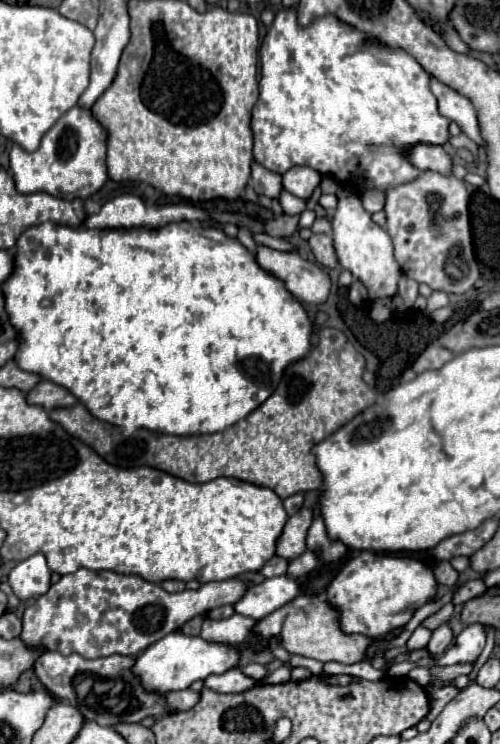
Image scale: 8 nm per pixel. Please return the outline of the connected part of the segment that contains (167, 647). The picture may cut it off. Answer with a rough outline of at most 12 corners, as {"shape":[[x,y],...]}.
{"shape":[[168,634],[132,664],[146,692],[186,690],[234,668],[238,652]]}

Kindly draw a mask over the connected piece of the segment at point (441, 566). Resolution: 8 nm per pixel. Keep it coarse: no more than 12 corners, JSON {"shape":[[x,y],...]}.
{"shape":[[447,561],[433,572],[438,584],[453,586],[459,573]]}

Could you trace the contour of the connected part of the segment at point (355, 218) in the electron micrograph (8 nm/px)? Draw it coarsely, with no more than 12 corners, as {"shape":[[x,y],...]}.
{"shape":[[358,196],[338,200],[340,266],[372,300],[394,298],[402,272],[384,228]]}

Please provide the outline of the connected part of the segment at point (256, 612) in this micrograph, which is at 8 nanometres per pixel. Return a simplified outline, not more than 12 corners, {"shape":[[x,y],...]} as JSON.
{"shape":[[268,578],[248,588],[234,612],[260,620],[290,602],[302,580]]}

